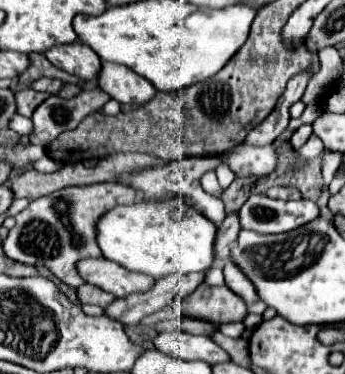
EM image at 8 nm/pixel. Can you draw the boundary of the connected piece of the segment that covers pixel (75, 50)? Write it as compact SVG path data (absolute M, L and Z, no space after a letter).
M81 41L51 47L45 51L45 57L55 67L59 67L79 79L91 79L91 81L97 79L97 73L101 67L99 55Z

